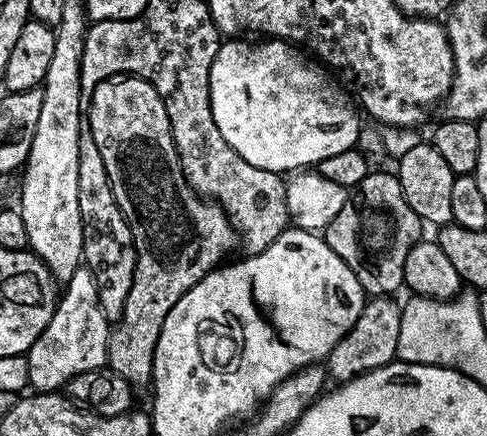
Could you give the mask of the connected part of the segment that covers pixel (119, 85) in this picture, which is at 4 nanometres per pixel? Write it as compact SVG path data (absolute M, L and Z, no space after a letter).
M122 75L99 83L87 101L87 131L95 139L95 147L99 147L99 155L111 153L111 165L115 165L115 169L117 169L115 175L119 175L117 183L119 183L119 191L121 191L121 193L113 193L115 195L115 203L119 207L119 211L124 215L125 222L131 227L133 246L137 252L137 260L133 263L133 282L131 282L127 291L127 299L121 312L121 319L112 326L109 335L109 359L107 365L108 368L116 371L123 379L127 379L129 385L134 387L140 387L140 385L148 386L153 380L155 343L159 343L159 331L163 327L163 319L167 319L167 311L171 311L171 307L175 307L175 303L179 303L181 296L191 287L195 287L195 283L199 283L199 279L203 279L212 269L218 268L223 259L225 259L221 257L227 256L233 248L238 248L239 238L237 230L233 228L233 224L229 221L229 216L221 210L221 206L199 196L187 183L187 179L181 170L181 161L177 157L177 148L173 142L173 128L169 122L167 107L163 103L159 91L155 91L155 87L147 79L132 75Z

